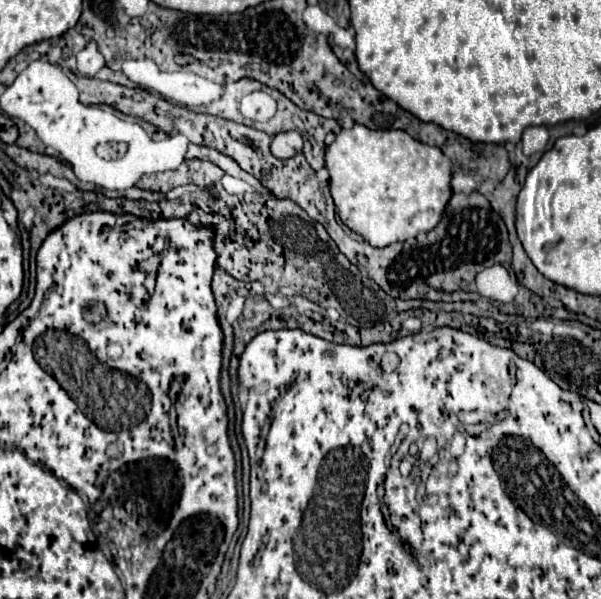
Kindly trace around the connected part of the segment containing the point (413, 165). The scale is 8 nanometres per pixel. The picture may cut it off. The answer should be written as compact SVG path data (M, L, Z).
M358 122L352 128L342 128L326 148L326 168L330 172L330 192L340 220L378 248L414 238L418 232L432 230L440 222L452 194L450 158L444 156L438 146L422 144L404 130L370 130Z

